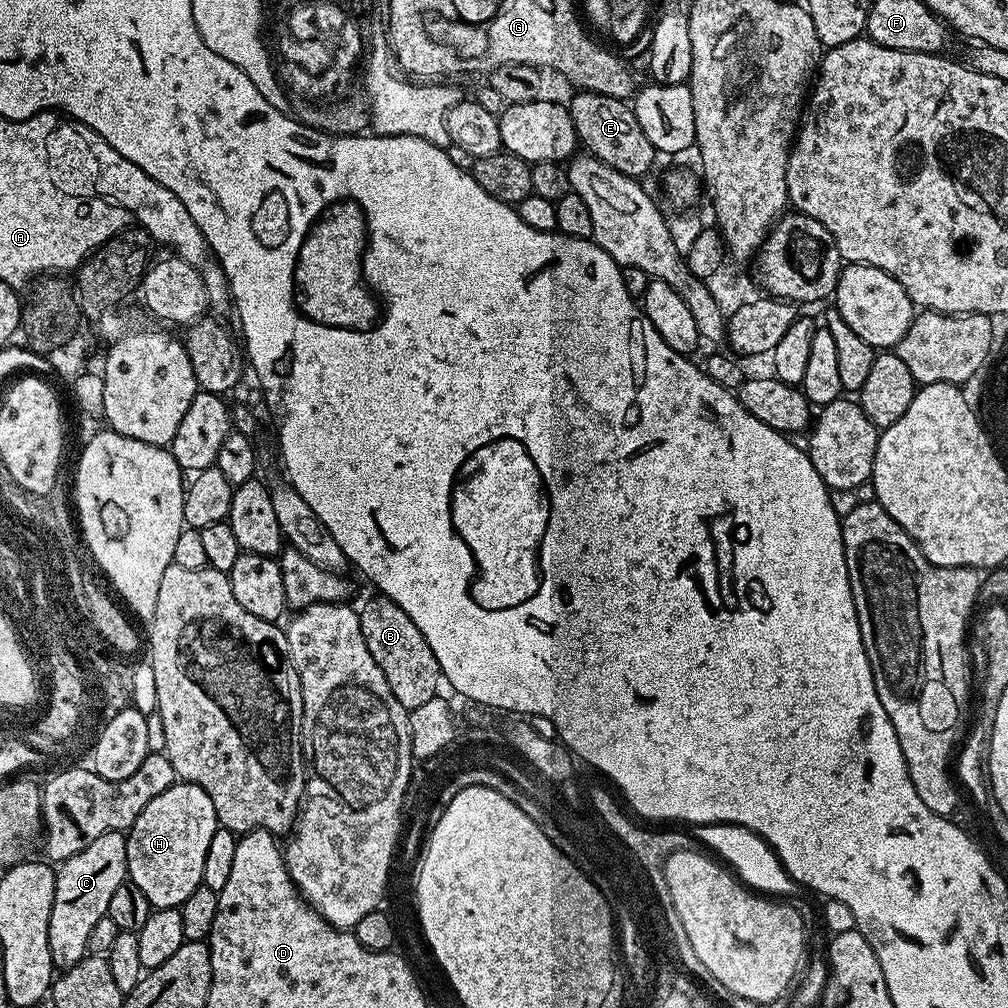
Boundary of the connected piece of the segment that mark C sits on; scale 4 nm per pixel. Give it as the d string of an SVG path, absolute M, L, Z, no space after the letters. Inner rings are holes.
M107 832L102 834L102 838L94 838L94 842L86 846L86 850L74 854L59 865L48 931L53 969L69 968L84 956L89 955L90 930L94 930L98 918L108 915L110 894L114 894L118 886L126 883L127 845L128 841L124 832Z

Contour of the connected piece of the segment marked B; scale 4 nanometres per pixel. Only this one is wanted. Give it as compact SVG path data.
M383 594L373 595L373 600L368 600L364 608L359 609L362 638L366 638L366 650L378 662L382 674L386 674L386 682L390 682L390 690L394 690L394 698L402 702L402 706L409 710L430 702L442 688L442 677L438 658L434 658L434 650L430 650L430 642L414 626L410 614L402 610Z

